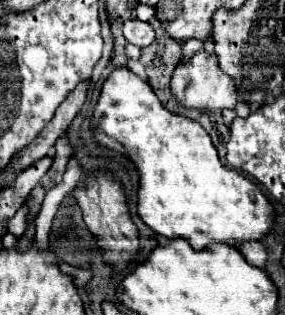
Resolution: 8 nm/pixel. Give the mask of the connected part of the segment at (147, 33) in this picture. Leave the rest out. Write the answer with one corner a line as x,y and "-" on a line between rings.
128,19
124,23
124,37
128,43
142,49
154,41
154,29
150,23
144,23
140,19

